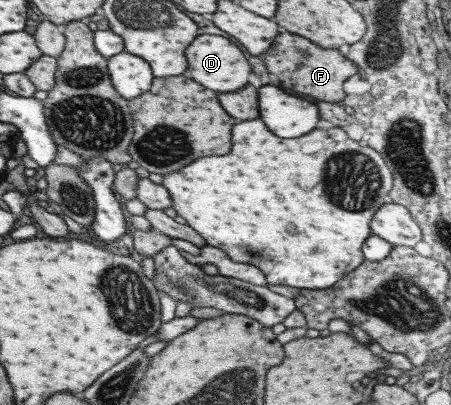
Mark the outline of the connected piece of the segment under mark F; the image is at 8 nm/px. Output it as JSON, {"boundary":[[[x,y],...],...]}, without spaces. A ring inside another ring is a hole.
{"boundary":[[[279,33],[277,39],[273,39],[273,47],[269,47],[269,51],[263,55],[263,63],[267,67],[271,67],[269,73],[273,73],[279,79],[279,85],[283,89],[289,89],[299,95],[309,95],[313,99],[327,101],[327,103],[341,101],[344,97],[341,85],[348,77],[359,71],[352,61],[339,55],[335,49],[325,51],[325,49],[309,43],[307,39],[301,39],[291,33]],[[269,61],[275,61],[275,63],[269,65]],[[287,63],[291,63],[293,69],[285,69],[285,67],[289,67]]]}

